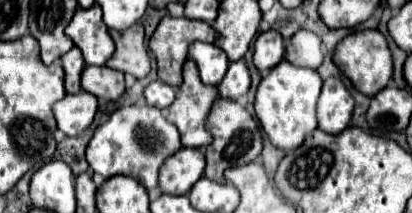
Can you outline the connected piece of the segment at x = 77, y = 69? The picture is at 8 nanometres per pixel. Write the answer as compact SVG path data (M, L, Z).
M72 48L68 54L62 56L62 64L64 64L64 72L66 72L66 92L68 94L76 94L80 92L80 74L86 66L84 58L82 58L82 52L78 48Z

